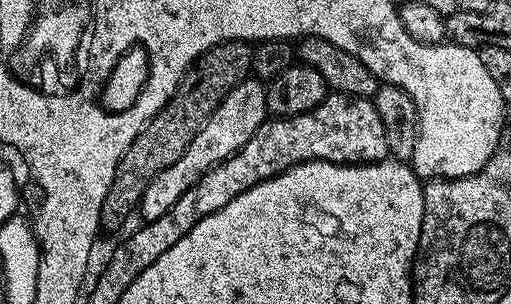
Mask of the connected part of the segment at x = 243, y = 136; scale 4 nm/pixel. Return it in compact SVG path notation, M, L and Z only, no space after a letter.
M253 75L247 76L246 80L240 82L232 91L228 91L228 95L222 100L220 107L216 107L216 111L212 111L212 115L206 120L204 127L200 127L196 139L192 139L192 143L188 143L188 151L184 151L184 155L180 155L180 159L176 159L176 163L172 163L172 167L164 167L160 171L160 175L156 175L156 179L152 179L152 183L148 183L137 207L140 217L142 213L141 220L147 222L152 219L160 219L160 215L165 215L180 200L180 195L184 195L184 191L188 191L188 187L196 187L196 183L200 183L200 179L205 173L212 171L220 162L229 159L236 151L240 151L240 147L244 147L244 143L248 143L248 139L252 139L252 135L256 135L258 128L267 119L266 85Z

